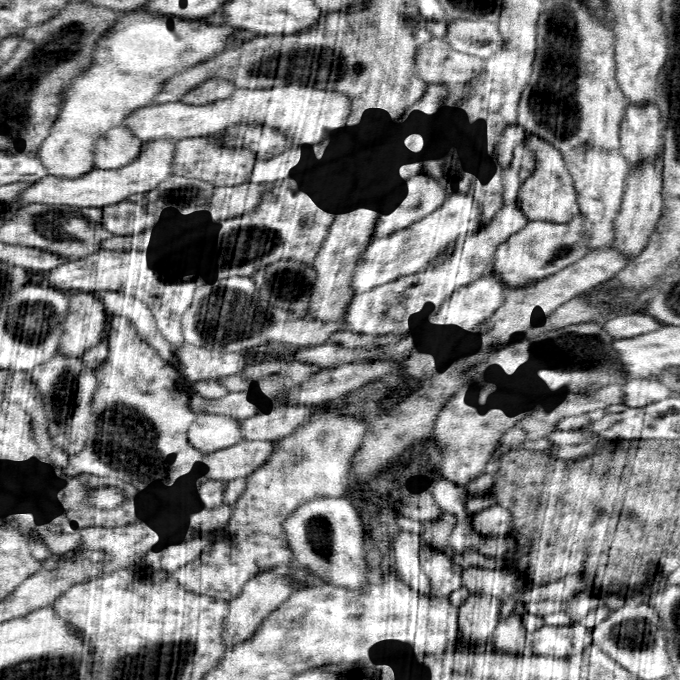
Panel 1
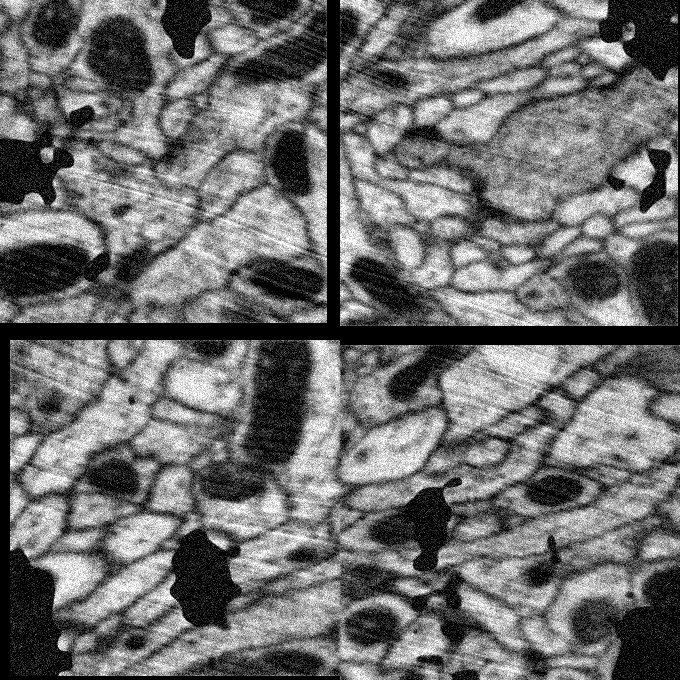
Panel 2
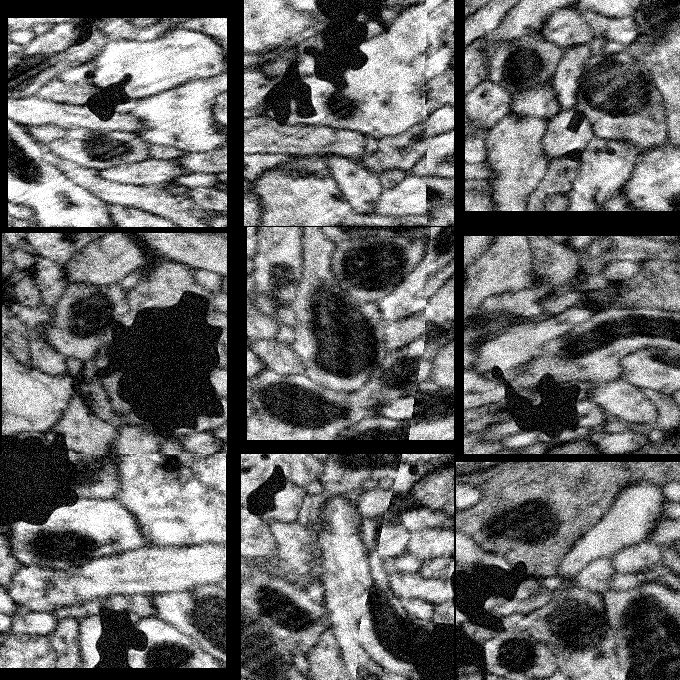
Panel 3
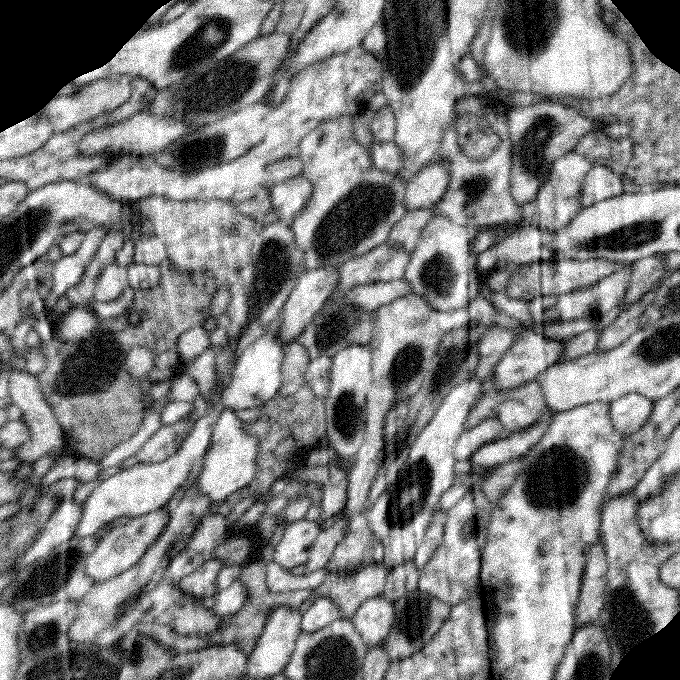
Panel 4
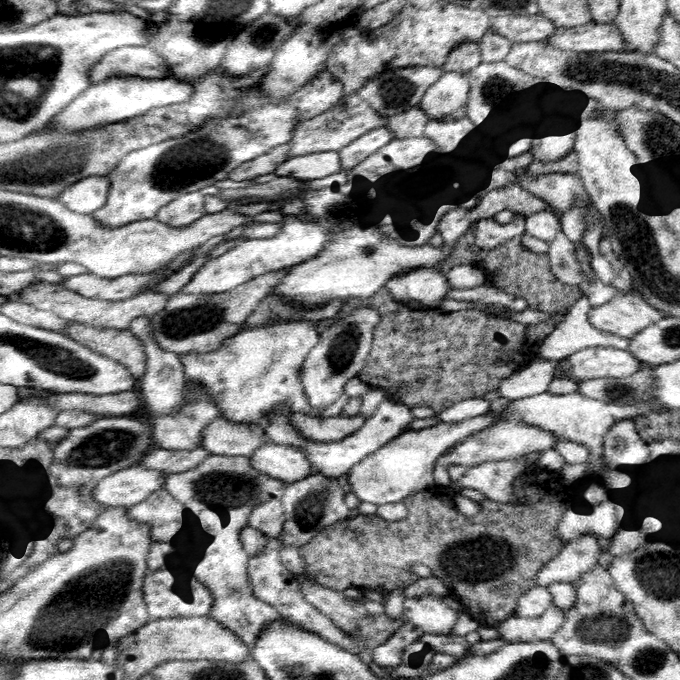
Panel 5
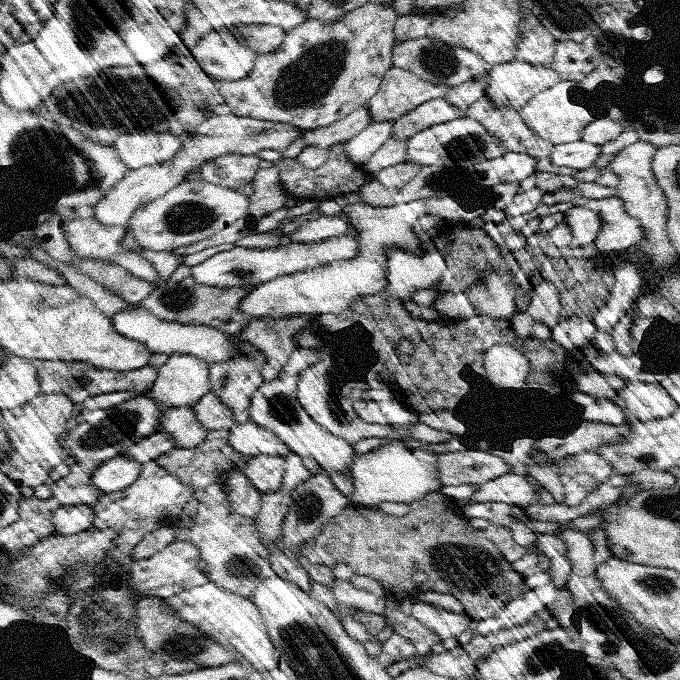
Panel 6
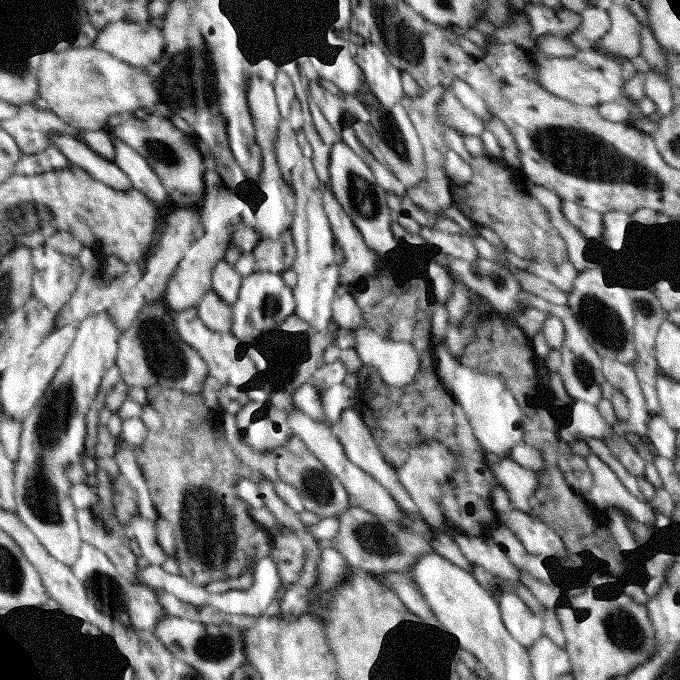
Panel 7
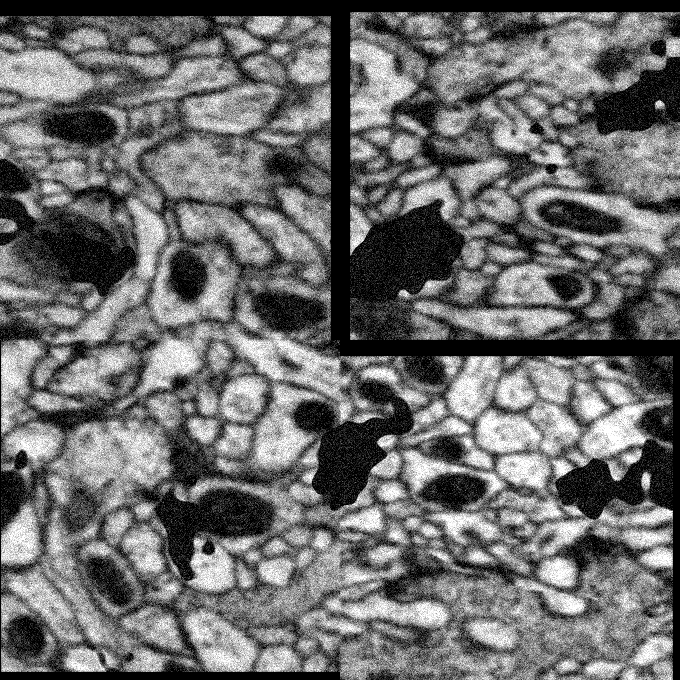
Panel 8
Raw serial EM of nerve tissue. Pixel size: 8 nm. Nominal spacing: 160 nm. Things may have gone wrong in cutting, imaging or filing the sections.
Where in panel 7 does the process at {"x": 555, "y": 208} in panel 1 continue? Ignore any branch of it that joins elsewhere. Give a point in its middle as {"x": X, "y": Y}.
{"x": 676, "y": 354}

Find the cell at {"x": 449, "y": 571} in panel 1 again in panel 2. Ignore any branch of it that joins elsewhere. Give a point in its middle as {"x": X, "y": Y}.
{"x": 382, "y": 207}

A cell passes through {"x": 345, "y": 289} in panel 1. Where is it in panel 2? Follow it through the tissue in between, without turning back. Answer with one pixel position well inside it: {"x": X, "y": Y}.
{"x": 40, "y": 525}

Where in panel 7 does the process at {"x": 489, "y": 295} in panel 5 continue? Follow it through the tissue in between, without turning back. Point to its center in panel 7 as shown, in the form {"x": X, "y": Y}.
{"x": 518, "y": 485}

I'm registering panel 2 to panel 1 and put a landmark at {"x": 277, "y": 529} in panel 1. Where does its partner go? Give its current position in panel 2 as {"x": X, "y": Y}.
{"x": 252, "y": 132}

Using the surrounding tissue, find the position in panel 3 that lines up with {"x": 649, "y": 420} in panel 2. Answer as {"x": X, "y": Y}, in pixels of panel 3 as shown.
{"x": 408, "y": 87}

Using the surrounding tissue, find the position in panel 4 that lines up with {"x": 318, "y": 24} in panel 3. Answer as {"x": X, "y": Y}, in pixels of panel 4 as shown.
{"x": 637, "y": 509}

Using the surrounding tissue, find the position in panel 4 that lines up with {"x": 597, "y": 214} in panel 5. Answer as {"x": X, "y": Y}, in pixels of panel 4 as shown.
{"x": 193, "y": 644}

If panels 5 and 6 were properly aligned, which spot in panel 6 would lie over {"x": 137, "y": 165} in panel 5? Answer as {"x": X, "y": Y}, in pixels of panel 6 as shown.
{"x": 206, "y": 132}

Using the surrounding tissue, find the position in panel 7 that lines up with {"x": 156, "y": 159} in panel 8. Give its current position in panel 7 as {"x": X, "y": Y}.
{"x": 326, "y": 548}

